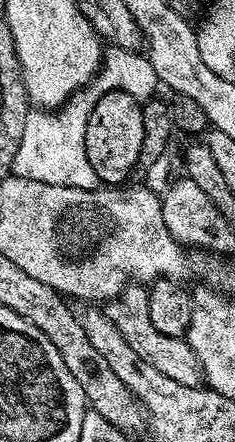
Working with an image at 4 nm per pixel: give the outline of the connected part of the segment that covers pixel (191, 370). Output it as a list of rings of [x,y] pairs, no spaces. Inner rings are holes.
[[[129,284],[125,286],[117,298],[111,299],[107,303],[106,313],[109,320],[126,336],[126,344],[146,360],[146,364],[154,364],[158,372],[166,372],[170,380],[178,380],[178,384],[187,386],[199,386],[202,382],[198,356],[194,356],[194,348],[184,338],[175,338],[174,336],[164,336],[154,328],[154,323],[150,321],[150,304],[148,303],[148,291],[143,285]]]

